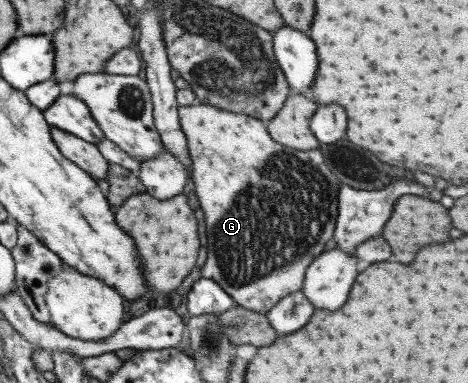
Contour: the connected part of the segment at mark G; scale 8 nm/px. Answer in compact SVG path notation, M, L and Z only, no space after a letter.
M212 104L180 106L178 112L194 168L192 180L200 208L204 210L208 232L208 256L201 274L219 284L238 306L267 313L279 300L301 290L308 265L333 238L339 215L340 180L324 162L320 150L299 151L278 144L269 135L265 121L222 110Z

